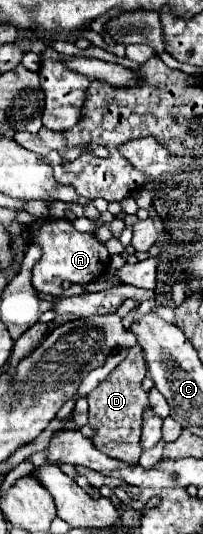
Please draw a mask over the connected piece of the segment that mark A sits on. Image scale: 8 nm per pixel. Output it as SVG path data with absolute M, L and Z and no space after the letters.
M38 219L32 223L32 241L42 245L42 259L32 269L32 285L38 289L38 293L50 293L52 297L58 297L62 293L62 281L72 281L78 285L86 285L102 273L106 273L110 265L110 255L106 247L92 235L92 233L80 233L74 229L74 225L66 219Z

